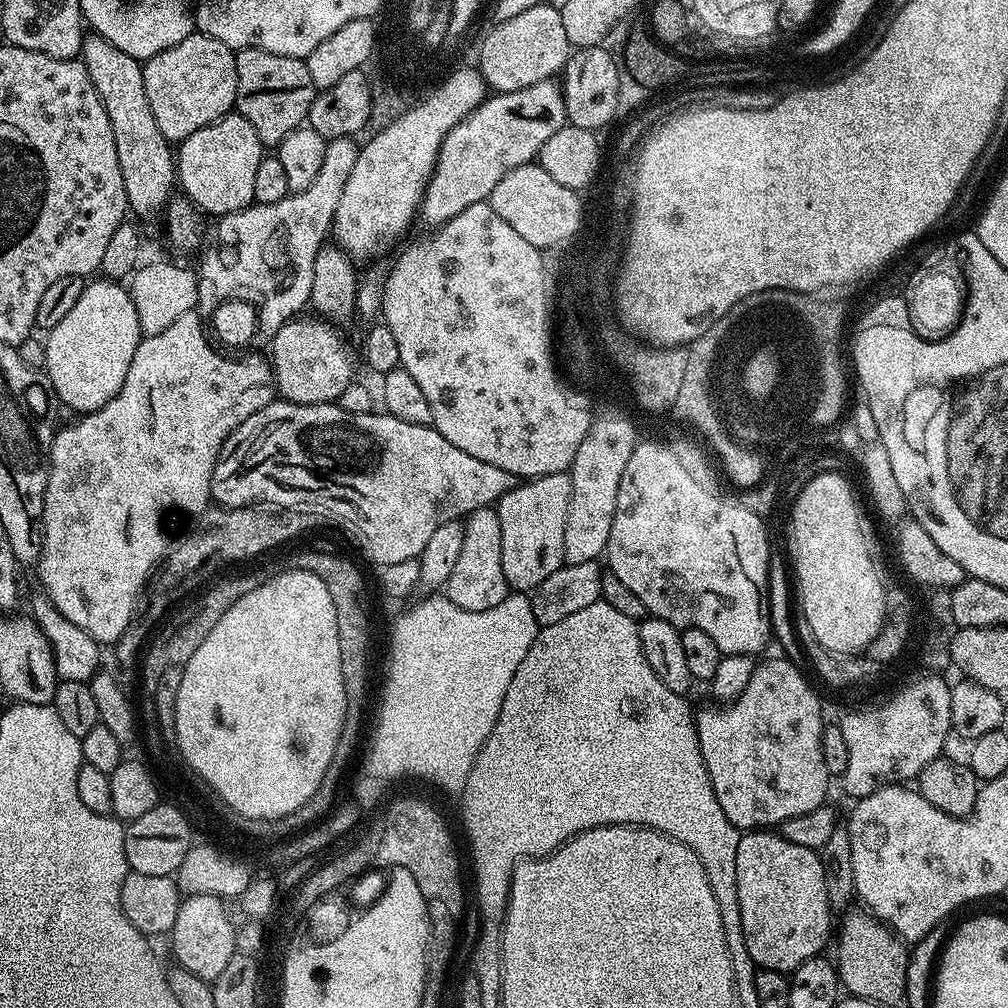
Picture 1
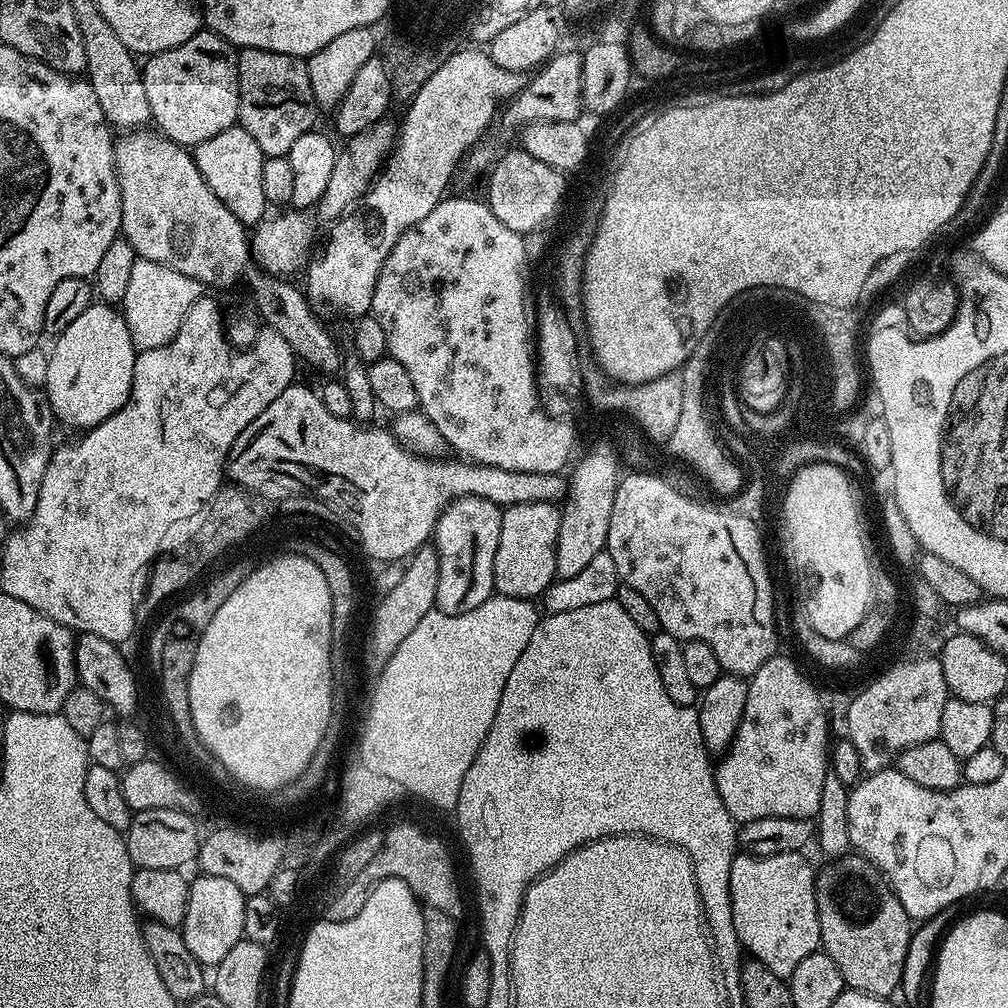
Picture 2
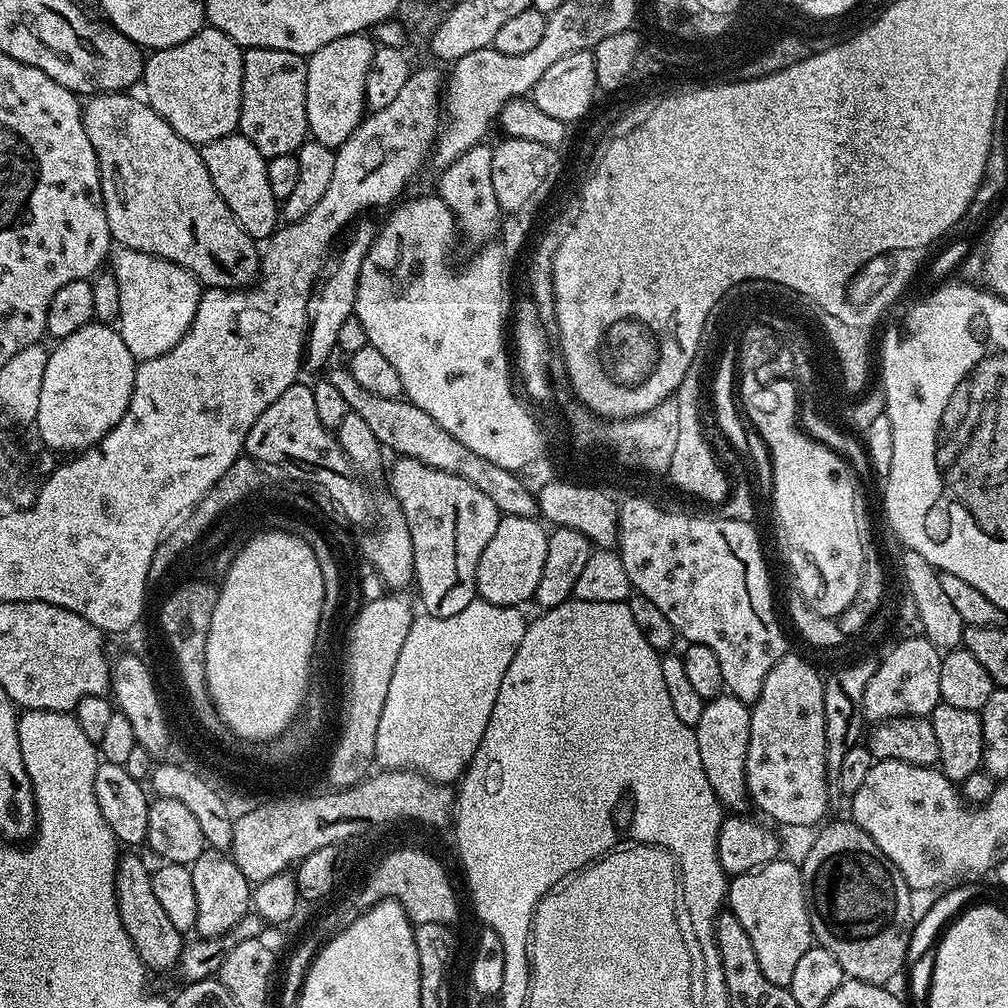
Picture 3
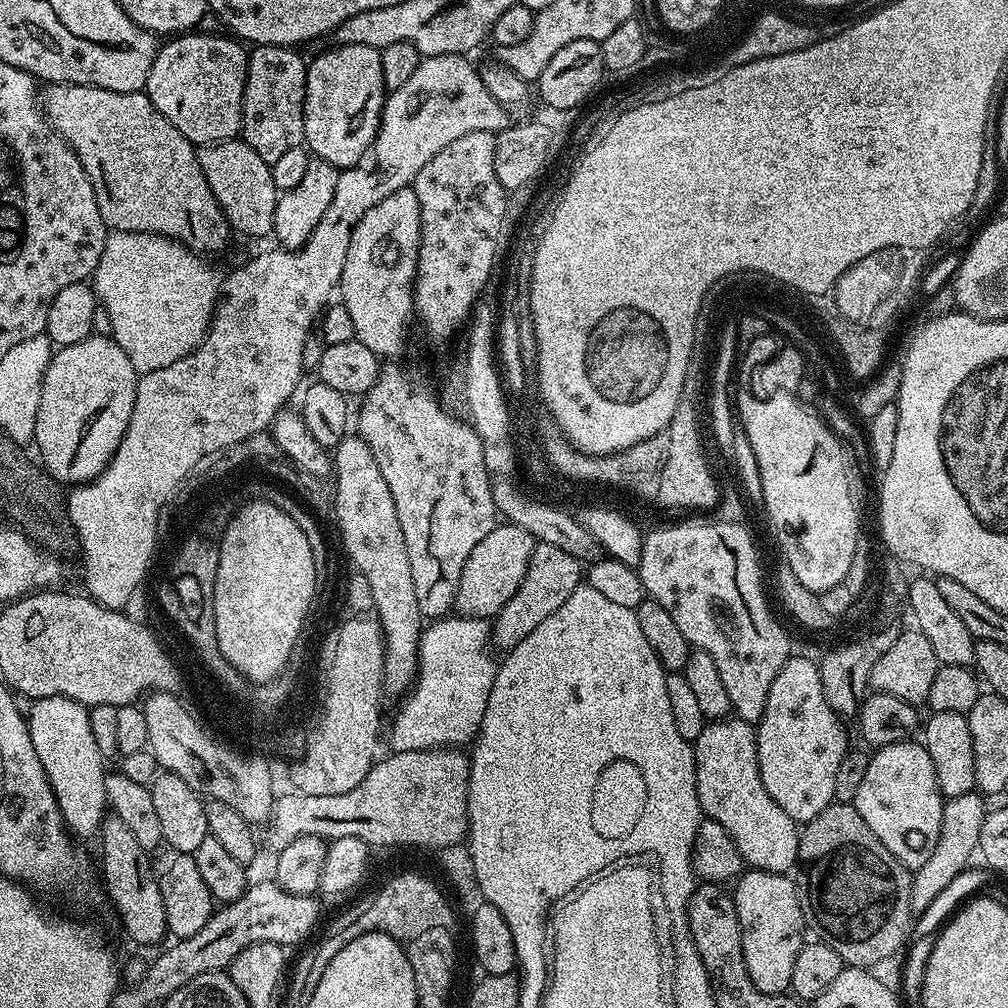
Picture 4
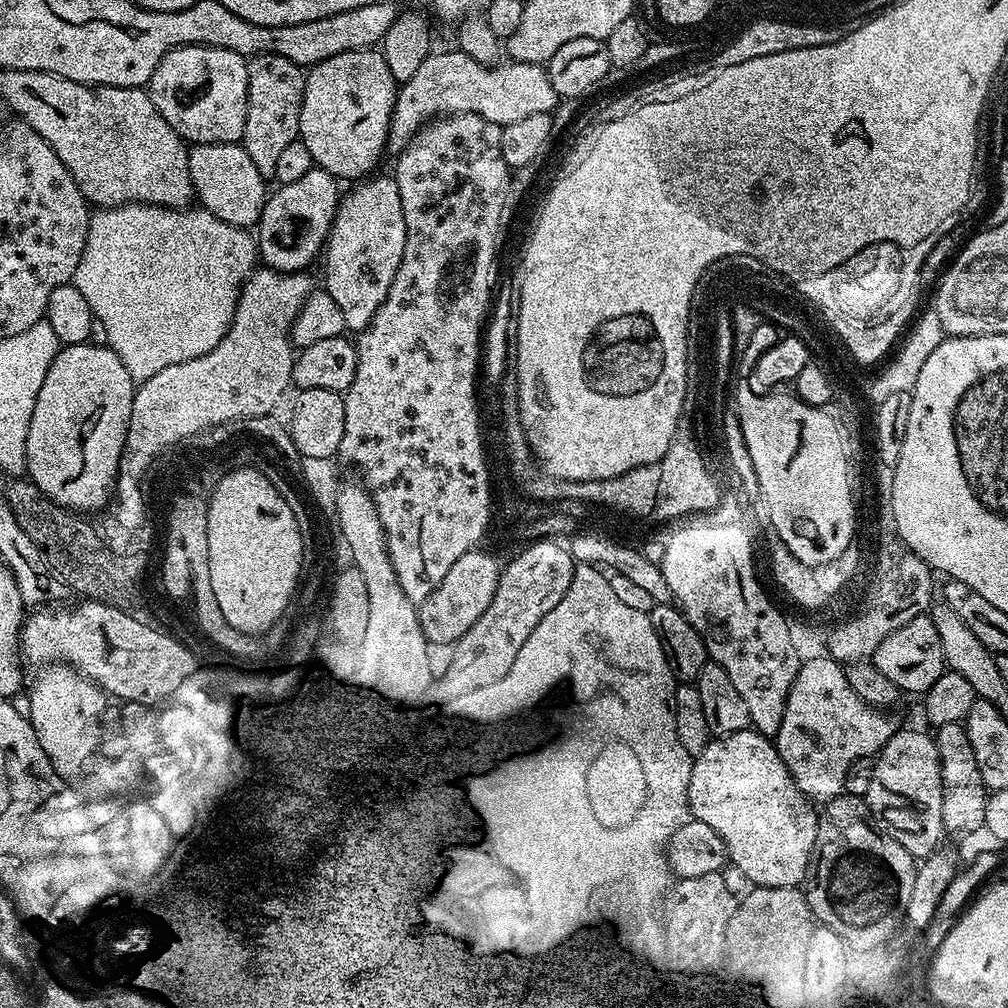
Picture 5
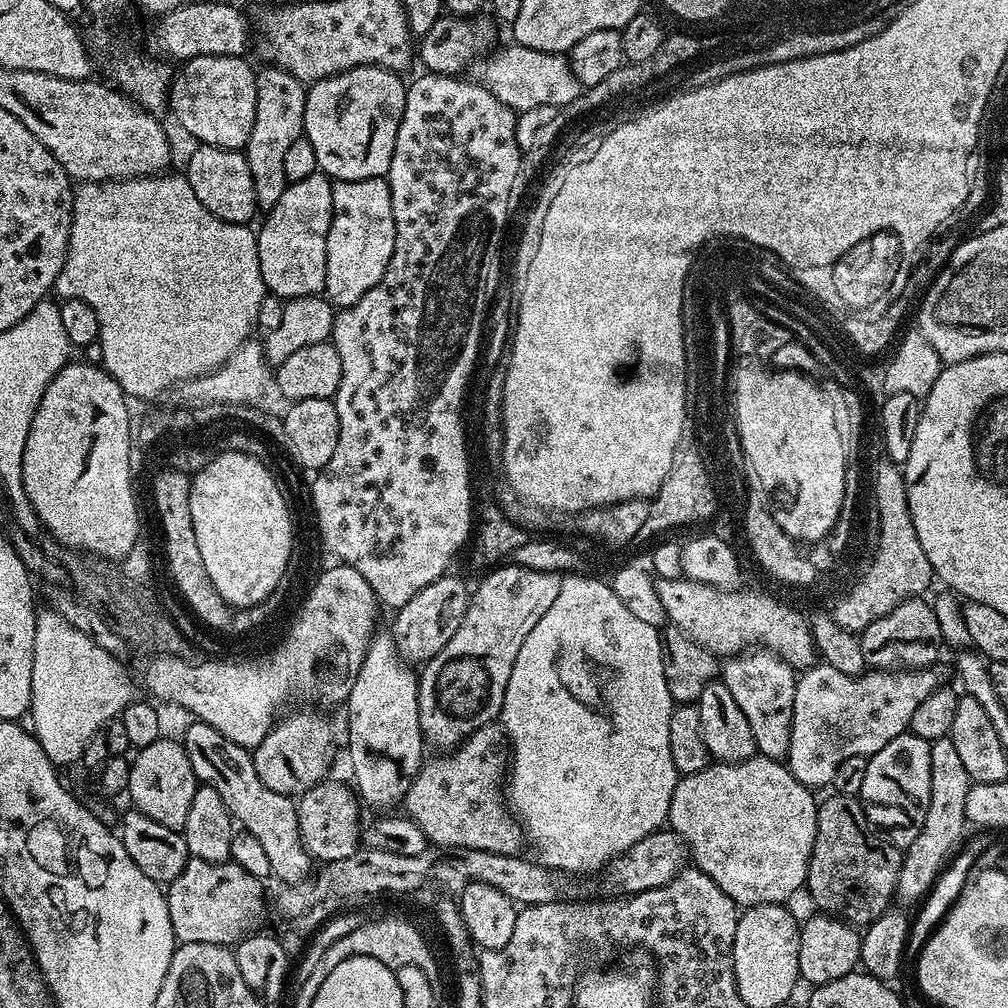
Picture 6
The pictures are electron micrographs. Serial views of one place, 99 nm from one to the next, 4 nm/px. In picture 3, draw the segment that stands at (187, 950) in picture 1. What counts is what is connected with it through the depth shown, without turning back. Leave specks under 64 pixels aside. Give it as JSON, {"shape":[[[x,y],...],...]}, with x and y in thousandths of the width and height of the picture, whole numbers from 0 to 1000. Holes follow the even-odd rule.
{"shape":[[[203,843],[196,847],[188,860],[192,871],[192,888],[196,890],[193,924],[202,931],[227,928],[233,917],[248,905],[251,878],[222,843]]]}

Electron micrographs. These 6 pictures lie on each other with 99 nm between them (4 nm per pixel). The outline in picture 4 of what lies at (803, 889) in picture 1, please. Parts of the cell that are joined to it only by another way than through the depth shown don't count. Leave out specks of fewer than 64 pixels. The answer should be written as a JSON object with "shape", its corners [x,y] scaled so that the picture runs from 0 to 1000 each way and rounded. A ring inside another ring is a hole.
{"shape":[[[742,863],[729,874],[730,885],[725,886],[736,919],[736,946],[740,950],[742,969],[752,982],[756,982],[756,986],[773,988],[785,981],[788,954],[792,950],[794,941],[800,936],[800,930],[798,930],[799,898],[796,896],[796,885],[795,882],[794,885],[790,882],[790,877],[784,870],[785,868],[776,865]]]}

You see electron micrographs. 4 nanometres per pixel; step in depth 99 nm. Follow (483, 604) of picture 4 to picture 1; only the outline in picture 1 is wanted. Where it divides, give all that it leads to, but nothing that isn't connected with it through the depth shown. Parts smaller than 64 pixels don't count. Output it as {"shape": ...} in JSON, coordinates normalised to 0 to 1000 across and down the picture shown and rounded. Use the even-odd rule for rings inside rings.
{"shape":[[[555,468],[554,470],[546,470],[545,472],[534,472],[531,474],[521,475],[519,478],[513,479],[507,486],[501,490],[497,496],[493,496],[490,503],[494,510],[494,518],[498,522],[498,567],[502,569],[502,577],[505,584],[527,588],[538,577],[542,577],[542,573],[546,573],[546,569],[550,569],[550,565],[554,565],[562,559],[560,555],[560,539],[562,538],[562,510],[565,506],[565,494],[567,493],[567,474],[563,468]]]}

